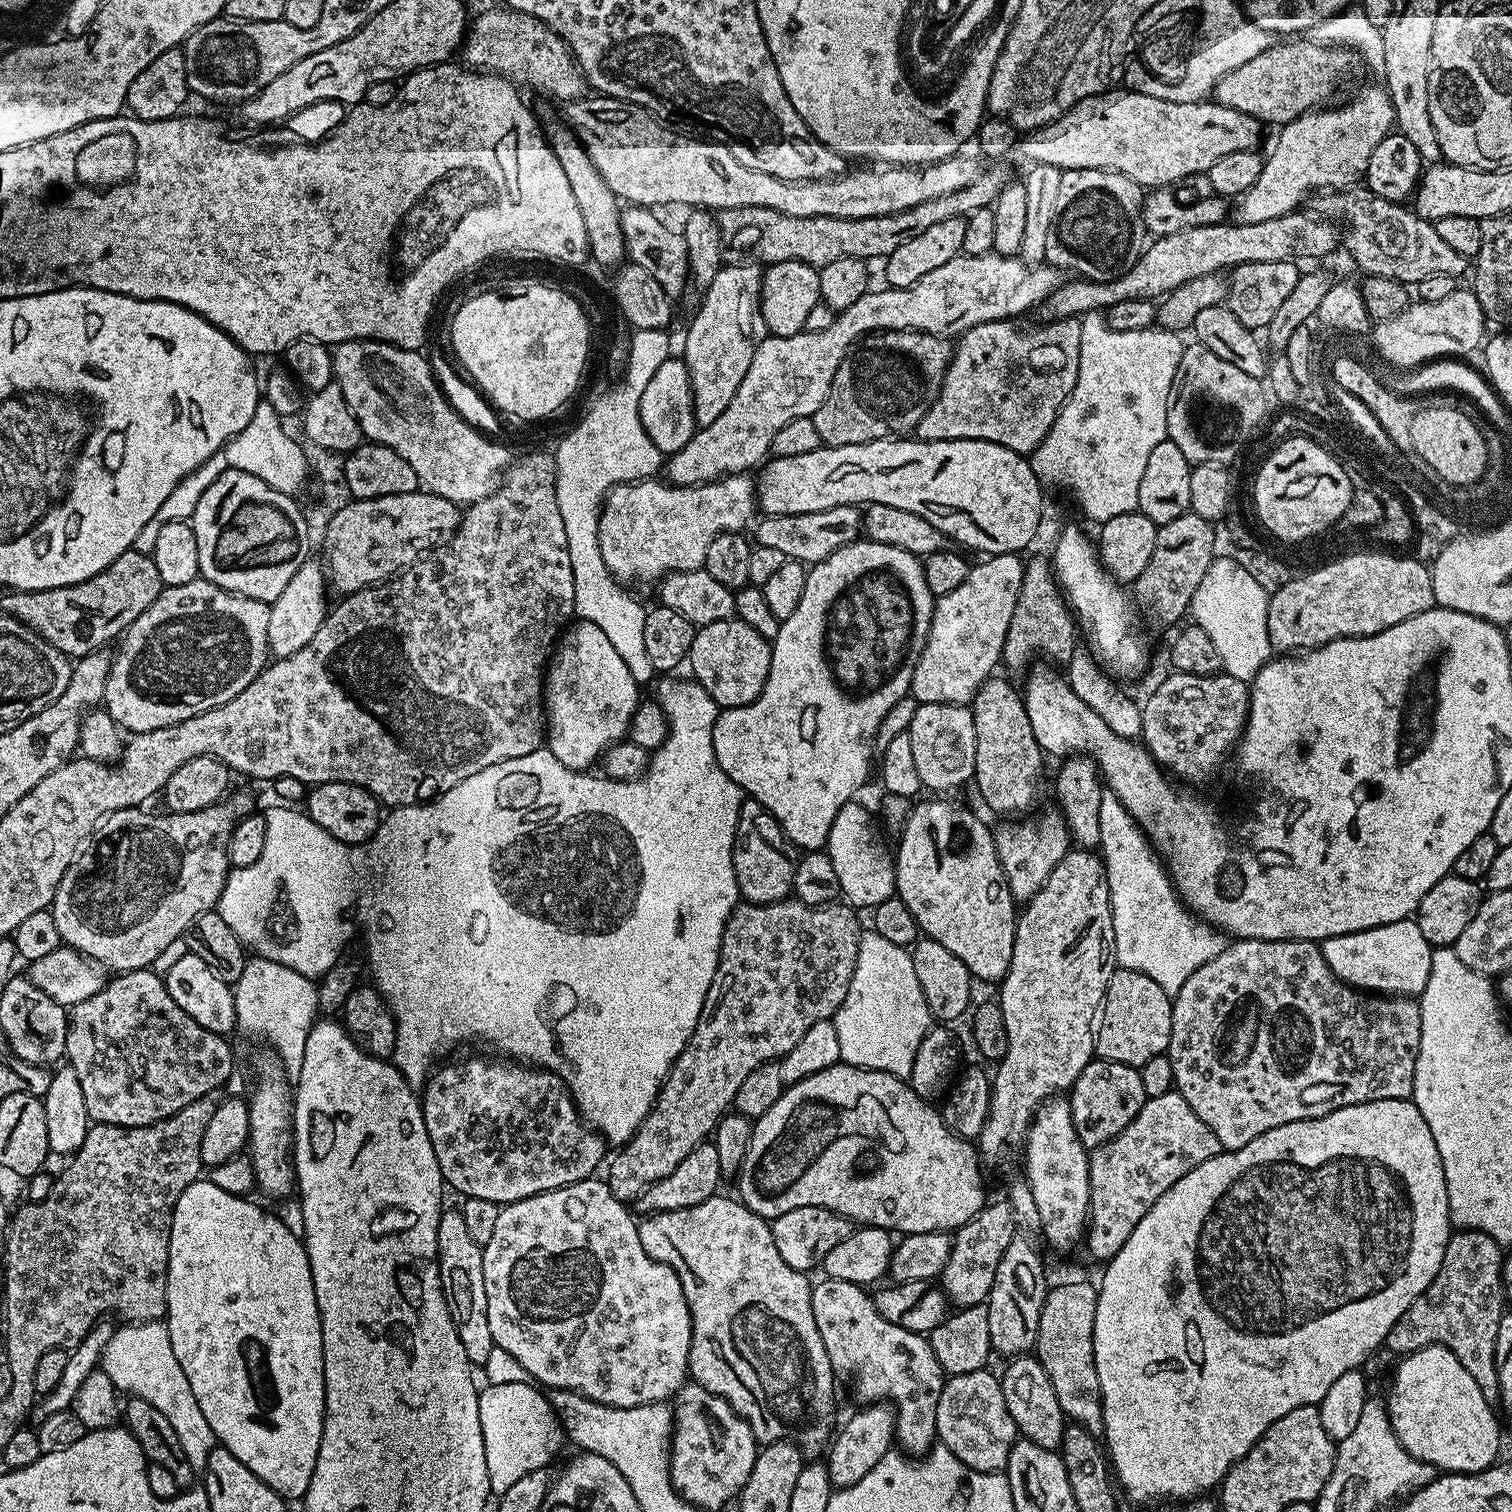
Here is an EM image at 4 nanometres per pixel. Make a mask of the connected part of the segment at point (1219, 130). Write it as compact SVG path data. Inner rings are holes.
M1109 90L1086 98L1044 128L1021 135L1012 147L1011 159L1016 159L1023 166L1045 164L1061 170L1093 168L1120 172L1140 185L1141 189L1164 190L1187 175L1208 173L1210 166L1214 166L1218 158L1226 158L1226 154L1253 151L1260 140L1261 121L1255 120L1250 114L1244 114L1242 110L1230 110L1230 106L1222 106L1211 99L1170 102L1166 98L1154 98L1141 92L1116 91Z

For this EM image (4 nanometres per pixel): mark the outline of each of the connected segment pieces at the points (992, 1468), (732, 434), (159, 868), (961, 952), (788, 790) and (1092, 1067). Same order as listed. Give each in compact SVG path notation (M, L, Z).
M984 1368L970 1374L948 1376L938 1398L936 1434L939 1443L956 1455L966 1466L979 1472L1004 1472L1018 1433L1010 1410L1006 1410L1001 1377Z
M987 252L981 256L965 256L963 254L950 258L938 270L930 270L926 278L919 280L909 288L881 287L881 292L870 290L854 306L843 309L828 329L821 332L799 332L793 336L773 336L769 334L754 350L754 359L750 361L750 370L746 370L746 378L742 378L742 386L734 390L734 398L730 398L730 406L714 418L714 422L703 425L682 450L667 457L667 483L669 484L709 484L711 480L719 480L721 476L744 474L755 469L771 453L774 434L799 416L811 416L826 402L826 394L830 394L830 386L834 382L834 374L838 366L847 357L850 349L861 338L891 330L893 332L929 332L935 336L956 338L968 328L980 328L987 320L1004 320L1007 316L1020 316L1027 308L1035 309L1062 283L1060 269L1047 262L1035 266L1025 264L1016 256L1000 256L997 252Z
M235 791L225 795L219 803L206 806L204 810L168 812L167 814L163 814L164 816L151 816L150 813L144 812L148 810L145 810L143 807L138 807L118 810L114 814L105 816L104 819L100 821L96 831L88 837L86 843L70 862L66 874L62 874L62 882L58 882L58 886L56 887L56 893L52 899L50 911L54 918L54 923L58 925L58 934L60 935L61 941L89 961L99 962L105 969L107 969L106 967L113 968L111 971L116 974L121 972L137 972L140 968L152 966L152 963L154 963L175 940L177 943L177 941L183 937L185 930L190 926L190 922L194 922L194 918L198 918L198 914L211 912L219 905L220 895L224 889L224 880L228 877L230 871L228 862L228 838L234 830L236 823L244 816L253 815L254 812L251 794L248 792L234 792Z
M921 799L919 801L921 804L918 805L917 808L915 805L915 807L909 811L907 820L904 821L898 832L898 835L900 835L900 845L894 848L896 868L895 895L899 896L902 902L906 902L906 907L910 909L910 914L914 914L914 918L918 922L921 933L923 933L927 939L942 942L942 946L946 946L946 950L950 950L950 954L962 958L962 962L968 967L968 971L972 973L977 981L1003 981L1004 975L1008 973L1008 967L1010 966L1012 955L1014 954L1018 908L1012 899L1012 895L1008 892L1007 884L1004 882L1004 871L1000 865L1000 859L996 854L996 842L993 829L991 827L988 829L970 809L963 808L960 804L947 804L944 800L923 800L924 799Z
M858 538L854 543L834 550L825 560L807 569L804 578L802 598L790 614L790 618L780 621L780 629L771 641L772 657L770 658L770 674L766 678L766 686L762 694L754 702L746 706L723 709L714 722L714 754L718 758L718 766L726 770L726 774L740 787L741 792L751 799L762 802L766 810L779 822L780 828L790 843L804 852L819 852L828 843L831 826L835 816L844 804L856 796L855 792L868 780L868 771L874 768L874 745L876 735L894 702L909 695L912 690L912 675L916 669L918 658L928 641L928 631L932 625L932 605L934 597L926 582L926 574L921 557L910 554L898 546L886 546L867 538Z
M1093 1058L1072 1083L1067 1102L1074 1118L1074 1130L1078 1130L1078 1138L1085 1148L1095 1150L1109 1143L1122 1130L1126 1130L1130 1122L1134 1122L1145 1099L1139 1067Z

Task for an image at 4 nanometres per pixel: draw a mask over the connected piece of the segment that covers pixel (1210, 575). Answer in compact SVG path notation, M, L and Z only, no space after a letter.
M1220 554L1213 559L1205 578L1202 578L1202 583L1191 600L1189 615L1193 623L1201 626L1202 630L1209 635L1210 642L1217 647L1225 675L1238 678L1244 683L1249 683L1256 676L1258 670L1270 661L1274 652L1269 641L1269 595L1242 566L1238 565L1235 557Z

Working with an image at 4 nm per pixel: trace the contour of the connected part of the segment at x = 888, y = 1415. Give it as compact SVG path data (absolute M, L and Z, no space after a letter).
M887 1403L869 1404L859 1409L844 1425L839 1425L826 1452L826 1465L833 1489L849 1488L870 1474L888 1452L893 1451L896 1434L896 1414Z

